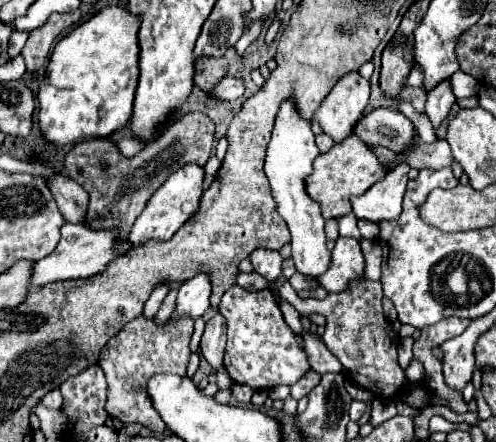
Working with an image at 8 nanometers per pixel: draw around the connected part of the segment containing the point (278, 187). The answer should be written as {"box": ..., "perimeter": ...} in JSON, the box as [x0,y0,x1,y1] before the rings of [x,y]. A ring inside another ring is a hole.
{"box":[265,100,331,280],"perimeter":[[[285,100],[277,122],[273,130],[273,138],[267,148],[267,158],[265,158],[265,174],[269,178],[273,198],[277,202],[277,210],[287,222],[287,228],[291,232],[291,248],[293,248],[293,262],[297,272],[303,276],[309,276],[317,280],[327,268],[331,266],[331,252],[325,246],[325,232],[323,224],[325,218],[321,216],[321,208],[315,200],[309,198],[305,190],[305,178],[311,174],[311,164],[319,156],[319,148],[315,146],[315,136],[311,132],[311,122],[303,120],[295,112],[295,104],[291,100]]]}

